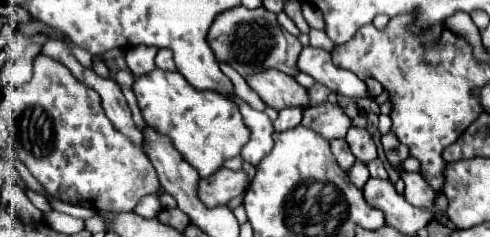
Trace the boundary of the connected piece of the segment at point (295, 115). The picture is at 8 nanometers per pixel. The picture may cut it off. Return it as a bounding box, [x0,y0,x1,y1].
[274,107,302,131]

